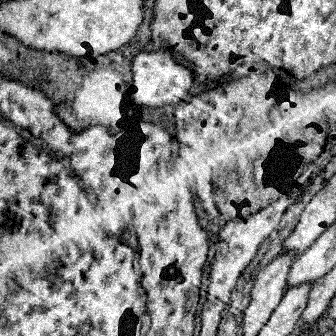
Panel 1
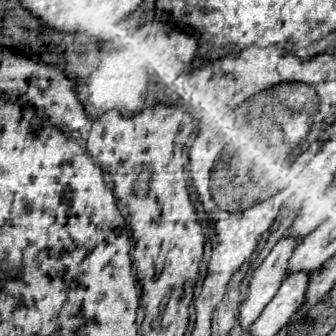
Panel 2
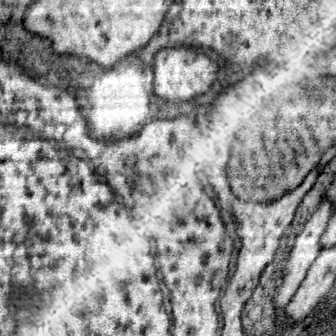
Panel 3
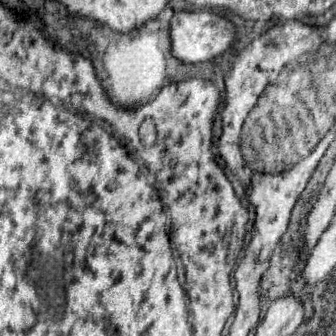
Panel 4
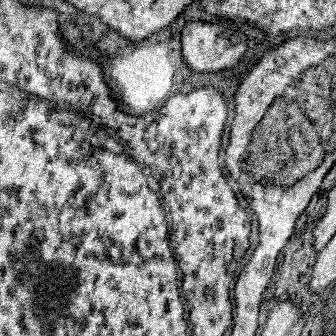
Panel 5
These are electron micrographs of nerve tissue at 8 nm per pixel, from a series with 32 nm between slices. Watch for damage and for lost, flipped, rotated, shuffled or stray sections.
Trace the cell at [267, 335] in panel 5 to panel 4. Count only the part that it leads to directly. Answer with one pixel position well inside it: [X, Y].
[285, 316]

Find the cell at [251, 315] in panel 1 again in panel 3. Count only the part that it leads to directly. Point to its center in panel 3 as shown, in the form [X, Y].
[306, 251]

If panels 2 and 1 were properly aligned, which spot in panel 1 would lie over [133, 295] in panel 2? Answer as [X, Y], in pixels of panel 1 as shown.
[139, 305]

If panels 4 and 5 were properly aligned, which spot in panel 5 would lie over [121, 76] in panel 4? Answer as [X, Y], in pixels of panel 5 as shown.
[129, 82]

